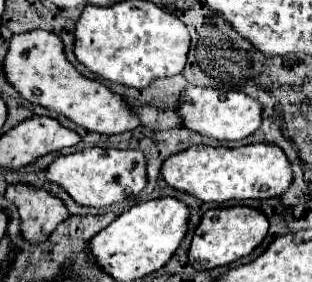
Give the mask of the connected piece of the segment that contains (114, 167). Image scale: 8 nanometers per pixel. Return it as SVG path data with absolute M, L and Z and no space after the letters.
M92 147L70 155L60 155L46 169L46 179L60 185L82 207L108 207L124 201L130 195L138 195L146 185L144 155L140 149L102 149Z

